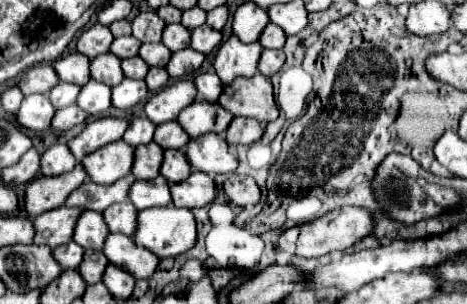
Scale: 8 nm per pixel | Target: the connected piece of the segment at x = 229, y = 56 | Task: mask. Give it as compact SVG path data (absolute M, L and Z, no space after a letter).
M231 36L227 42L221 44L217 50L217 56L213 60L213 70L221 78L221 82L227 86L235 78L251 78L257 72L257 62L261 56L261 44L243 44L235 36Z

